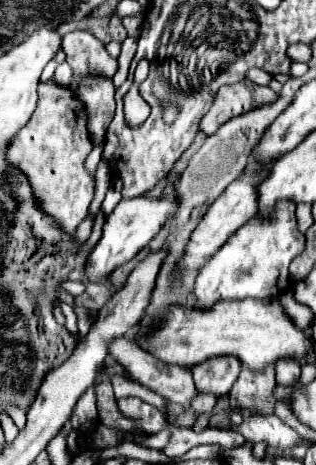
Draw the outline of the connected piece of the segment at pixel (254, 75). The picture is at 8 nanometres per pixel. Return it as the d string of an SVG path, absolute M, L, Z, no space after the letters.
M251 68L251 70L247 72L247 78L249 78L251 82L255 82L255 84L267 86L267 84L273 80L273 74L269 74L269 72L261 70L261 68Z

